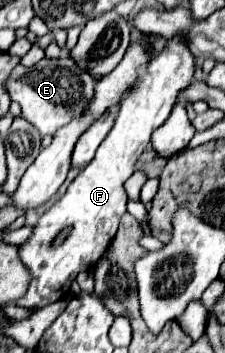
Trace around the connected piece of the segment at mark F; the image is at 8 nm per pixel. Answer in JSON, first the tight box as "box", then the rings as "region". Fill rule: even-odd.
{"box":[16,34,198,310],"region":[[[186,34],[168,38],[164,50],[152,58],[142,78],[122,100],[116,126],[100,144],[94,160],[80,170],[64,196],[60,196],[52,208],[40,216],[30,238],[20,244],[20,260],[30,270],[32,280],[26,294],[16,300],[16,306],[30,310],[44,308],[46,304],[52,304],[70,292],[70,284],[76,280],[80,270],[84,272],[94,268],[98,258],[112,242],[120,216],[126,212],[128,196],[124,192],[124,182],[134,174],[138,156],[150,144],[152,132],[168,120],[178,94],[192,84],[196,66],[198,62],[188,48]],[[64,228],[70,228],[70,232],[58,246],[54,246],[56,236]]]}

